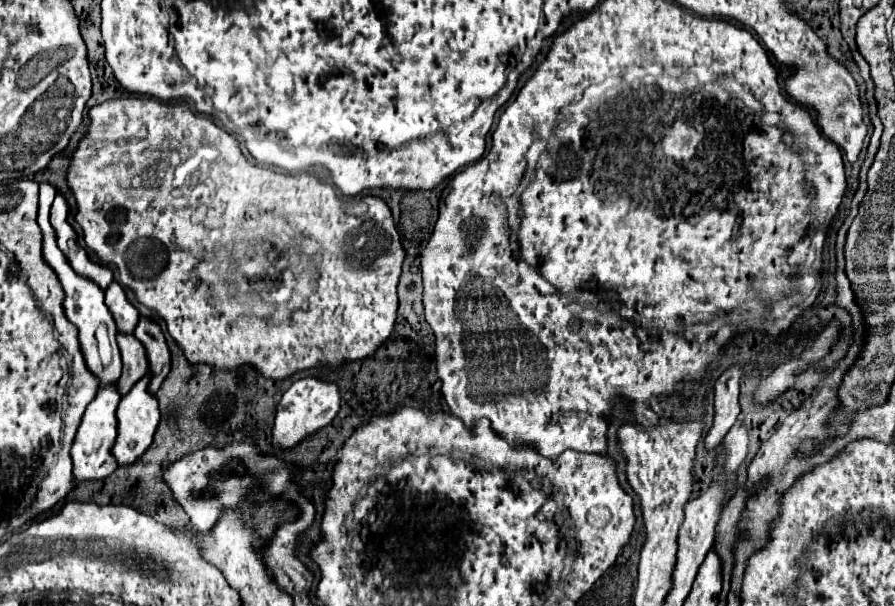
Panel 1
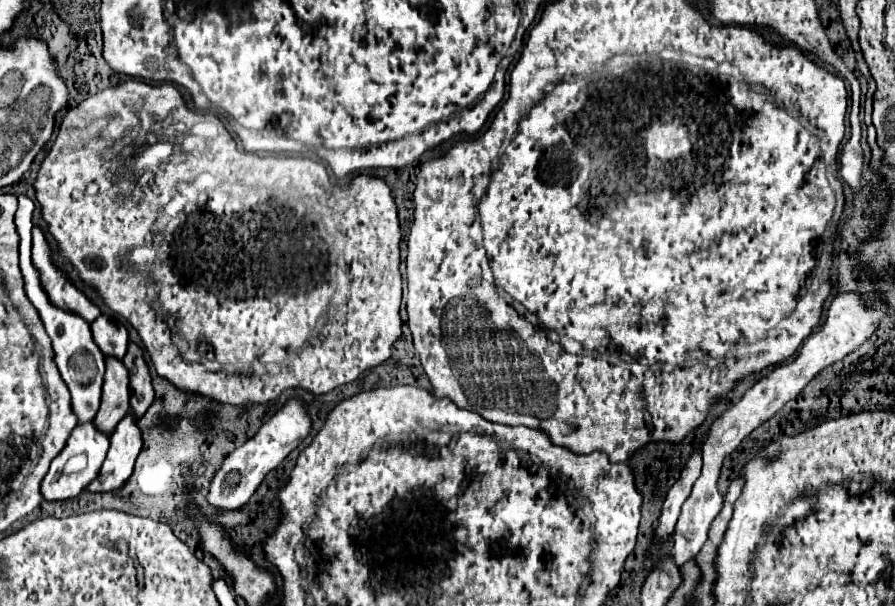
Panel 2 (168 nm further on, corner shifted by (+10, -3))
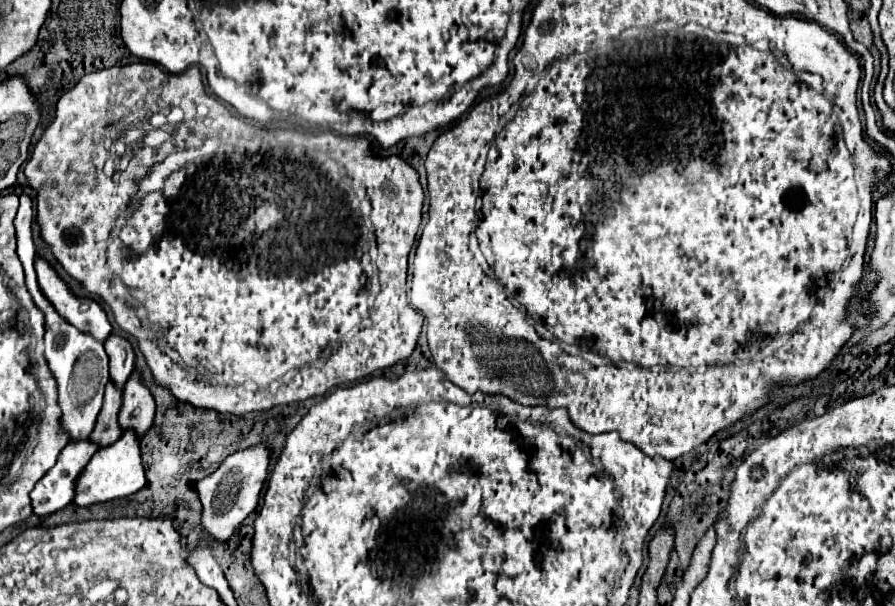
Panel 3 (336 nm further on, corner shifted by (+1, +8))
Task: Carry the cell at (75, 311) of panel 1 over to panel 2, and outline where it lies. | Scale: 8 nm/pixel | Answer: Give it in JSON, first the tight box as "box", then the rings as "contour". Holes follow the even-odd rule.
{"box":[16,196,104,422],"contour":[[[18,196],[18,212],[16,212],[16,228],[20,234],[20,268],[24,276],[24,290],[38,308],[42,322],[46,324],[46,332],[52,338],[54,348],[54,362],[62,374],[62,380],[68,384],[68,390],[72,394],[72,410],[78,416],[78,422],[88,422],[96,416],[102,396],[102,378],[104,378],[104,354],[98,350],[98,346],[92,342],[92,330],[90,324],[84,318],[78,318],[78,314],[66,314],[66,310],[58,310],[58,306],[50,306],[50,298],[46,298],[46,290],[42,290],[42,284],[38,282],[38,272],[34,270],[32,258],[30,258],[30,246],[32,246],[32,214],[34,214],[34,202],[28,196]]]}

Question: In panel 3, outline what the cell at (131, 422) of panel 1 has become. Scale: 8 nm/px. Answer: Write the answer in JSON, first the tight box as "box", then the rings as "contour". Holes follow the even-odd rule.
{"box":[73,431,145,507],"contour":[[[125,431],[121,439],[117,439],[113,445],[105,449],[99,449],[99,455],[95,455],[91,463],[87,463],[87,471],[83,471],[83,479],[79,479],[79,487],[75,489],[73,503],[79,507],[89,507],[95,503],[121,499],[137,493],[143,485],[145,485],[145,473],[139,455],[139,439],[135,437],[133,431]]]}

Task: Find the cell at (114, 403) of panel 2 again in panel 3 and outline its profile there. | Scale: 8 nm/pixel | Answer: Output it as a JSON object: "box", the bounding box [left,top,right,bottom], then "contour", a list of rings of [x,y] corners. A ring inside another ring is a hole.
{"box":[91,383,123,447],"contour":[[[107,383],[103,407],[101,407],[99,419],[95,423],[95,431],[91,433],[93,443],[99,443],[99,447],[109,447],[123,433],[123,431],[119,431],[119,425],[117,425],[119,407],[121,407],[121,391],[115,389],[113,383]]]}

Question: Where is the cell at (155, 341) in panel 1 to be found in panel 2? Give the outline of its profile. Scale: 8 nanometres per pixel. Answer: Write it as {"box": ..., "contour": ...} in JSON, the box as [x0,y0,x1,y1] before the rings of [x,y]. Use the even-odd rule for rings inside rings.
{"box":[122,342,154,418],"contour":[[[134,342],[128,344],[128,352],[122,358],[122,362],[130,372],[130,408],[132,408],[134,416],[140,418],[154,400],[150,368],[144,360],[142,348]]]}

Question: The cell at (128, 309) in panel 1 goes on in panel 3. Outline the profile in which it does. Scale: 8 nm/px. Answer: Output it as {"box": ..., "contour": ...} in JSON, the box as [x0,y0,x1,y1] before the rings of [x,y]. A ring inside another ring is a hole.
{"box":[105,335,135,391],"contour":[[[111,335],[105,343],[105,351],[109,355],[111,381],[115,383],[115,387],[119,387],[119,391],[123,391],[123,385],[127,383],[127,379],[133,373],[135,355],[133,355],[133,349],[131,349],[131,343],[117,337],[117,335]]]}

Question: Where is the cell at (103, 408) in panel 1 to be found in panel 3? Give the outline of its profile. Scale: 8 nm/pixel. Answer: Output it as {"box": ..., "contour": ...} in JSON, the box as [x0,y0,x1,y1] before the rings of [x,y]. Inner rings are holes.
{"box":[31,441,99,517],"contour":[[[77,441],[77,443],[67,443],[65,449],[61,451],[57,463],[53,469],[45,473],[45,477],[35,485],[31,491],[31,505],[33,513],[39,517],[51,515],[65,505],[73,501],[73,491],[75,491],[75,479],[83,471],[83,467],[89,463],[93,453],[97,453],[99,447],[95,443],[87,441]]]}

